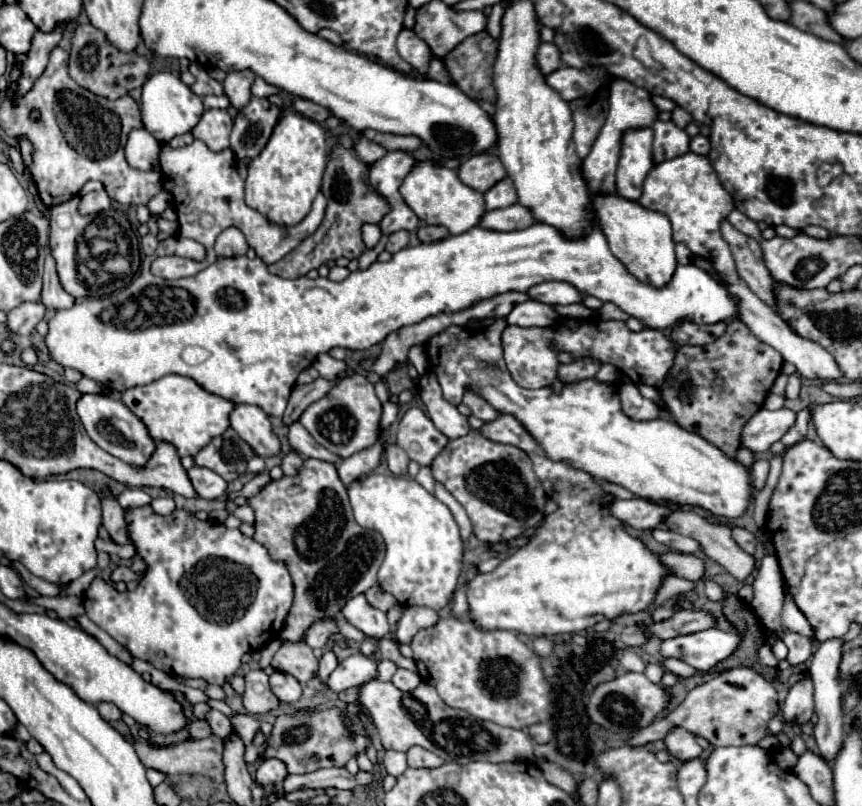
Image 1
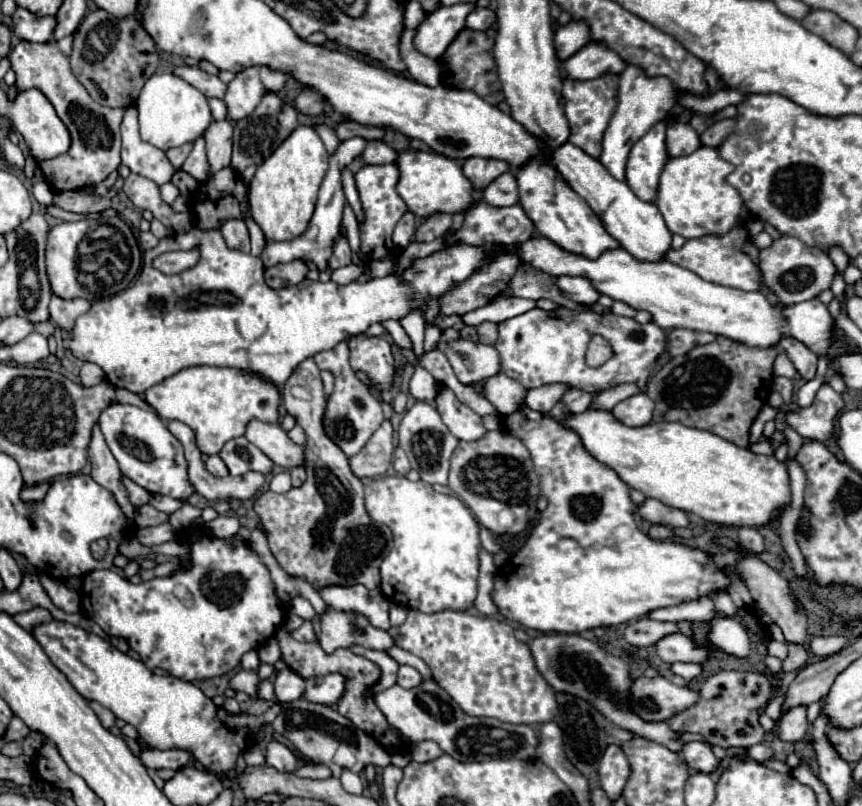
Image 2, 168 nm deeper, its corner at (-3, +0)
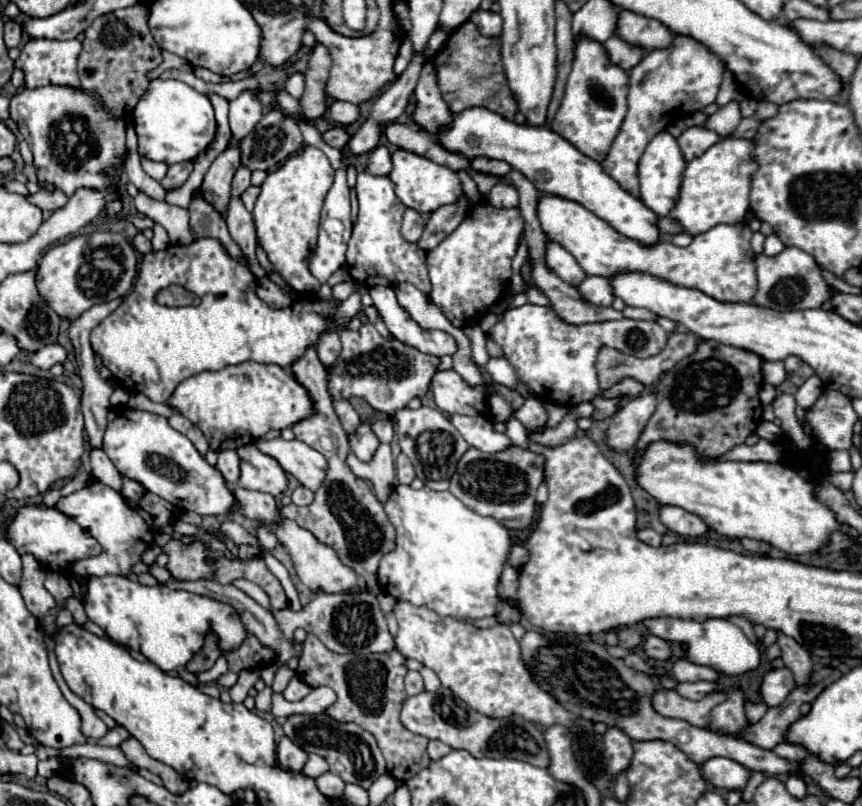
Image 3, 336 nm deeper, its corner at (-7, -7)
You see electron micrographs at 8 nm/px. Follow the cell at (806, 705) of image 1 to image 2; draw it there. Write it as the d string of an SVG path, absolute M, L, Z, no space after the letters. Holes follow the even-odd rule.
M793 707L787 713L783 713L783 717L777 721L777 735L781 741L787 743L797 743L797 741L805 741L807 739L807 717L805 717L805 707Z

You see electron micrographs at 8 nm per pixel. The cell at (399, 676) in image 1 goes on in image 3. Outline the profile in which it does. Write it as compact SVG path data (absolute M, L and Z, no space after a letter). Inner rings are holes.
M407 672L405 692L407 692L407 696L415 696L415 694L423 692L423 678L419 676L419 672Z

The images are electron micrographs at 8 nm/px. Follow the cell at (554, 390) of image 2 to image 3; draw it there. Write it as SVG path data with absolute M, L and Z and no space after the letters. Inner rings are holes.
M533 396L527 398L525 404L523 404L523 408L515 410L513 416L519 418L519 420L523 422L523 426L529 428L529 430L543 428L543 426L547 424L547 418L549 418L547 408L545 408L545 402L543 402L543 400L537 400L537 398L533 398Z

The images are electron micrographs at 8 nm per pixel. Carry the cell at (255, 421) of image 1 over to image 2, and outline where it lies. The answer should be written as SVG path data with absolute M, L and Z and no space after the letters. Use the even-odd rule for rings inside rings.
M253 419L247 425L247 433L245 437L257 445L275 465L283 467L283 469L293 469L299 465L305 465L305 455L303 455L303 447L295 445L289 437L287 431L283 431L279 425L271 425L271 423L263 423Z

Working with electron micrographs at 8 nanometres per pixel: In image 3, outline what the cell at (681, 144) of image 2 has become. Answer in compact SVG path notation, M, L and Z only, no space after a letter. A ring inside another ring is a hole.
M687 128L679 138L679 146L681 146L681 152L685 156L687 162L691 162L693 158L701 156L705 150L709 150L713 144L717 144L721 140L721 136L717 136L715 132L711 130L705 130L705 128Z

